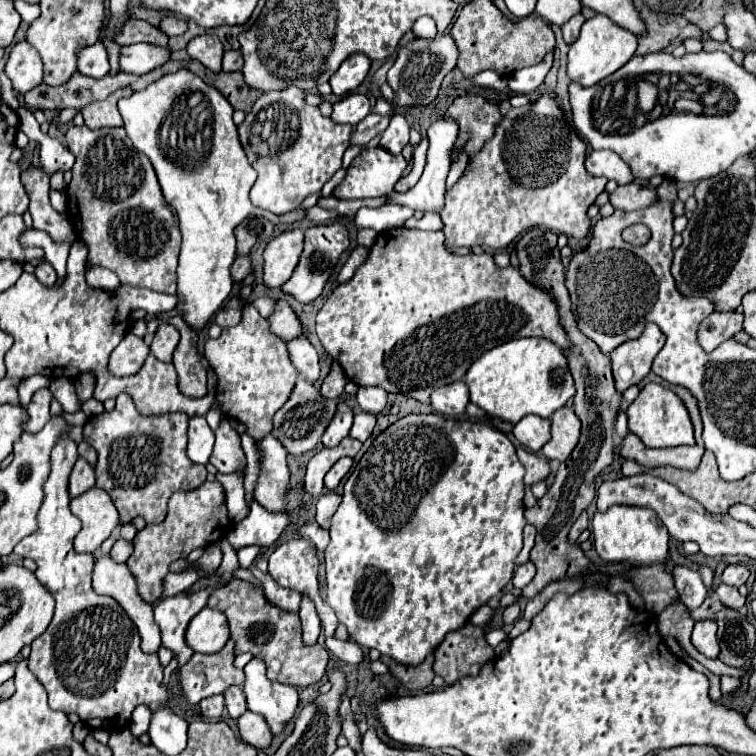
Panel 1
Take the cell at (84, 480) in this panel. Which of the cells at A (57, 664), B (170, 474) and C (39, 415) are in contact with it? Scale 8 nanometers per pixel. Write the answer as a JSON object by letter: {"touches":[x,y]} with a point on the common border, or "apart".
{"A":{"touches":[69,478]},"B":{"touches":[95,476]},"C":"apart"}

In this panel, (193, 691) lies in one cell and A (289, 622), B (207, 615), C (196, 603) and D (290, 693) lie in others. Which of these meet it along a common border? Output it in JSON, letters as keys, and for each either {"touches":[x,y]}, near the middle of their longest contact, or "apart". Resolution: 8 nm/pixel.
{"A":{"touches":[234,646]},"B":{"touches":[213,652]},"C":{"touches":[187,662]},"D":{"touches":[244,676]}}

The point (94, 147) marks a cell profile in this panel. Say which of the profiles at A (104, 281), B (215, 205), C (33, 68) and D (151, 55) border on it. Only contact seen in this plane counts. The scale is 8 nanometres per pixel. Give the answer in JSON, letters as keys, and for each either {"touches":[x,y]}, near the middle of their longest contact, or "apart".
{"A":{"touches":[109,269]},"B":{"touches":[164,198]},"C":"apart","D":"apart"}

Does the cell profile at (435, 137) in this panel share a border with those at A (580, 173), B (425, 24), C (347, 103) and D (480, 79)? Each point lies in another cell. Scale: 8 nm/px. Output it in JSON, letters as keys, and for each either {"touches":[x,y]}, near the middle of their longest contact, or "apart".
{"A":{"touches":[443,200]},"B":"apart","C":"apart","D":"apart"}

